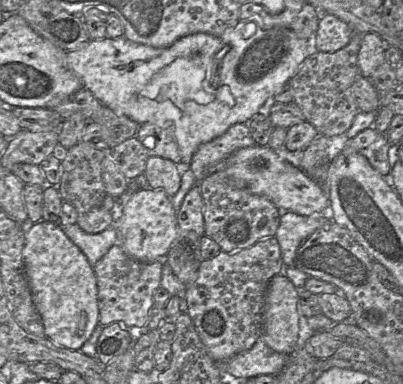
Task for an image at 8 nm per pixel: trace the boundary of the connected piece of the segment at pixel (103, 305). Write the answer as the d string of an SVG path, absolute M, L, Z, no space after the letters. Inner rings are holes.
M119 244L113 245L93 266L97 281L99 324L101 326L107 326L111 323L123 322L128 328L145 327L149 311L154 305L154 293L161 286L162 269L165 261L166 255L163 259L154 262L140 262L127 255Z

